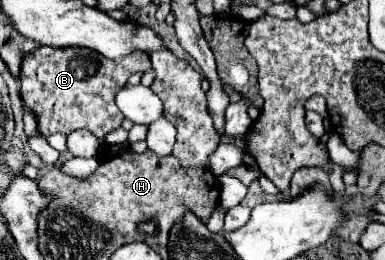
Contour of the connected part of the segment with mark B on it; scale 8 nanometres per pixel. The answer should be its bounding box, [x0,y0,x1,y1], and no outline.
[21,48,151,138]

